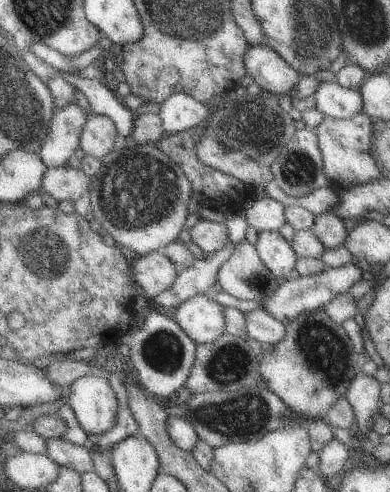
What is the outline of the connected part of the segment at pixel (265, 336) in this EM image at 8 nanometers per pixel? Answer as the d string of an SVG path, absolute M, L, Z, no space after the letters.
M257 308L245 316L249 336L261 344L278 344L286 336L286 325L266 309Z

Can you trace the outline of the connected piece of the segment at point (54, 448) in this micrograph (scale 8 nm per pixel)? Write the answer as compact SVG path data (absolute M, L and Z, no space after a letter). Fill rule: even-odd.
M66 438L46 439L46 455L53 458L62 467L68 467L83 475L85 472L93 470L93 460L90 450L84 446L78 446Z

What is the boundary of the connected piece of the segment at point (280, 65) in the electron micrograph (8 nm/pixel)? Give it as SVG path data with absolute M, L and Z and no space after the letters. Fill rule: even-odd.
M267 44L249 45L243 58L247 74L262 90L288 95L300 75Z

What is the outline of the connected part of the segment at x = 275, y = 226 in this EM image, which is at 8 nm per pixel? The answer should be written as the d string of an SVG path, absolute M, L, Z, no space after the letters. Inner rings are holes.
M268 195L260 196L258 200L254 200L252 206L243 213L248 226L255 228L258 233L262 231L278 232L287 222L285 205Z

